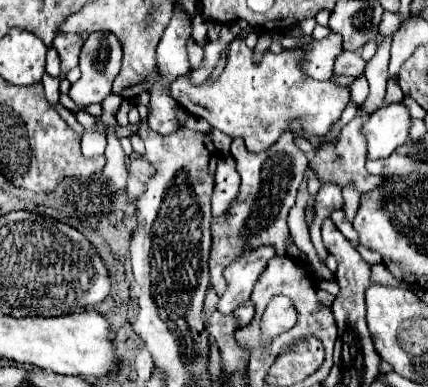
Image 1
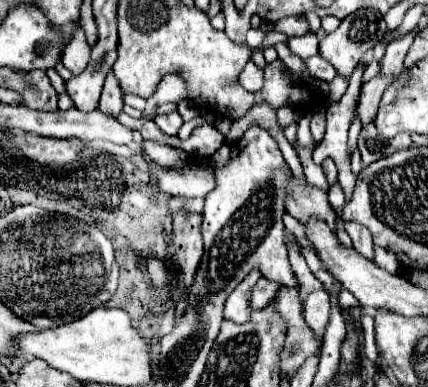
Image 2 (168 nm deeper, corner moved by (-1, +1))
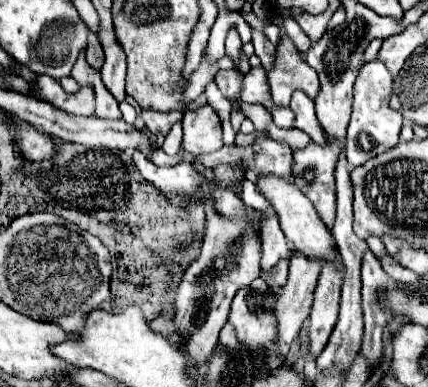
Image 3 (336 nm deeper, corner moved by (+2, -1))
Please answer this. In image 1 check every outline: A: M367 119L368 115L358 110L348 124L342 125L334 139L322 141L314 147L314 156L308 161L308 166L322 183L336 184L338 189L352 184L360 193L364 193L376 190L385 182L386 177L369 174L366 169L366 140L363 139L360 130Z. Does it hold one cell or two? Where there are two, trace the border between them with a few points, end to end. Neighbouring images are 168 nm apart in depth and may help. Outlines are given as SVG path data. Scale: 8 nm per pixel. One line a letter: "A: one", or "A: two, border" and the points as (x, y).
A: one

